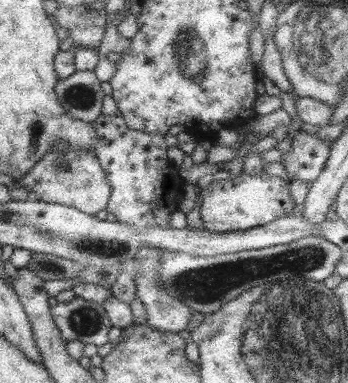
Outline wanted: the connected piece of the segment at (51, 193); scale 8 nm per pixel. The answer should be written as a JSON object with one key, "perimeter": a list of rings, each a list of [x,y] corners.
{"perimeter":[[[61,141],[55,143],[21,181],[17,181],[16,187],[31,189],[35,194],[34,199],[38,201],[67,205],[95,217],[100,211],[107,210],[112,193],[96,155],[91,151],[73,151],[67,143]]]}

